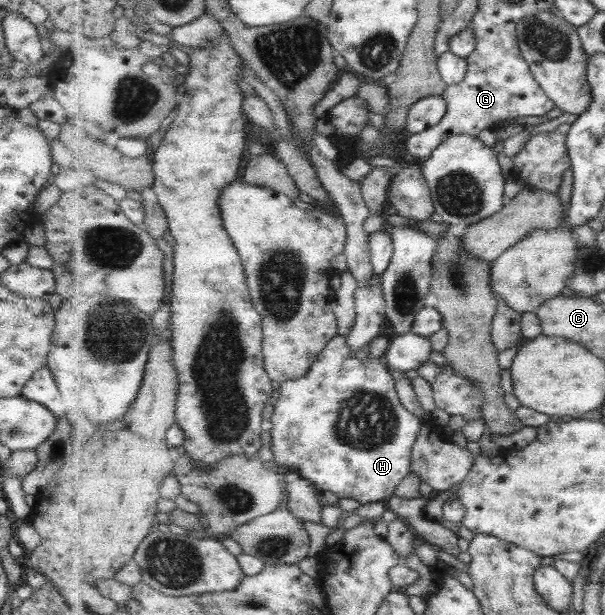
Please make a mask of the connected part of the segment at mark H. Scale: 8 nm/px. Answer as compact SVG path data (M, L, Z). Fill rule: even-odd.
M338 333L334 339L320 352L319 358L316 359L312 369L307 376L294 381L284 381L277 383L277 402L270 422L273 425L271 431L271 452L273 459L279 466L285 466L288 470L299 473L302 477L309 479L317 488L323 491L331 491L339 499L356 499L360 503L372 503L372 501L381 501L385 503L394 495L396 487L400 485L400 481L410 475L412 462L412 449L415 448L418 436L423 429L423 422L418 415L408 411L399 399L399 393L396 391L396 380L393 377L392 370L385 363L385 355L390 347L391 337L378 336L372 340L367 347L369 351L369 359L367 362L360 361L358 357L353 356L352 350L347 342L347 337Z

